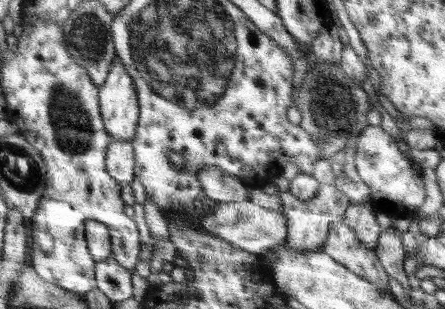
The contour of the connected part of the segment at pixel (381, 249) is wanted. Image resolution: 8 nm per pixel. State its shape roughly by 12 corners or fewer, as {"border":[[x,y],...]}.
{"border":[[381,232],[374,250],[386,273],[410,293],[401,236]]}

